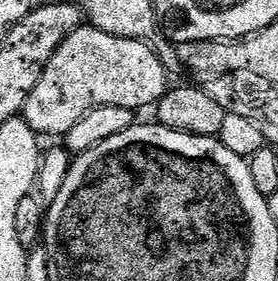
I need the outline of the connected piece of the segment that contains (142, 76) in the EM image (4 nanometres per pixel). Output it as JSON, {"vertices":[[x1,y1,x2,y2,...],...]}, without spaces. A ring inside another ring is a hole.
{"vertices":[[90,24,79,26,73,34,66,36,66,40,54,52,54,56,46,64,42,72,42,80,34,84,34,92,26,100,22,117,26,124,38,136,57,134,63,136,90,112,99,106,117,106,133,112,139,112,143,106,155,107,160,98,170,89,169,71,164,69,162,60,151,50,146,42,115,38]]}

